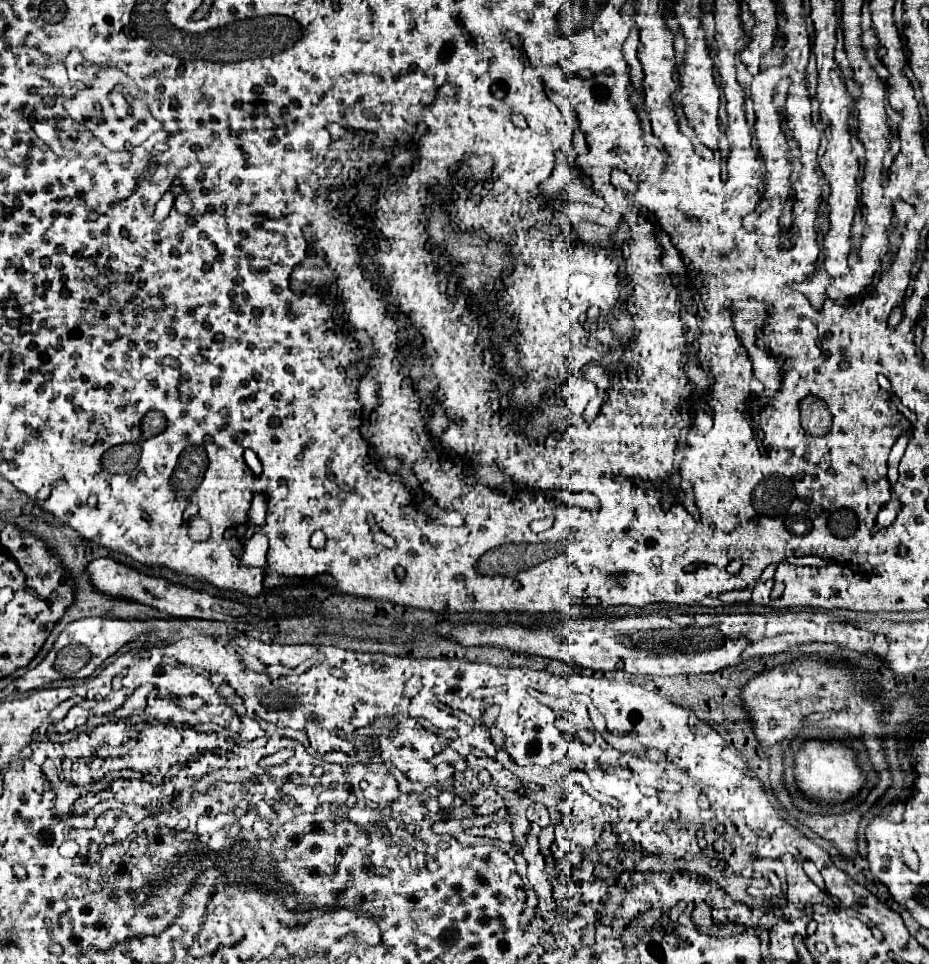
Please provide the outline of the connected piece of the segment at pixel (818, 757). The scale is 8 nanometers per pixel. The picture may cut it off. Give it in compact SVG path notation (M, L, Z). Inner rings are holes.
M808 741L802 745L800 753L796 755L796 779L800 789L808 793L810 797L822 799L826 803L836 803L836 801L846 801L858 795L866 777L860 773L854 753L848 747L840 743Z

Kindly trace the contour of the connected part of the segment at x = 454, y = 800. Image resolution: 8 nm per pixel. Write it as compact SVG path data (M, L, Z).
M448 788L443 791L443 800L438 800L441 807L446 807L446 809L452 809L452 807L460 807L463 803L462 798L455 796L451 789Z

